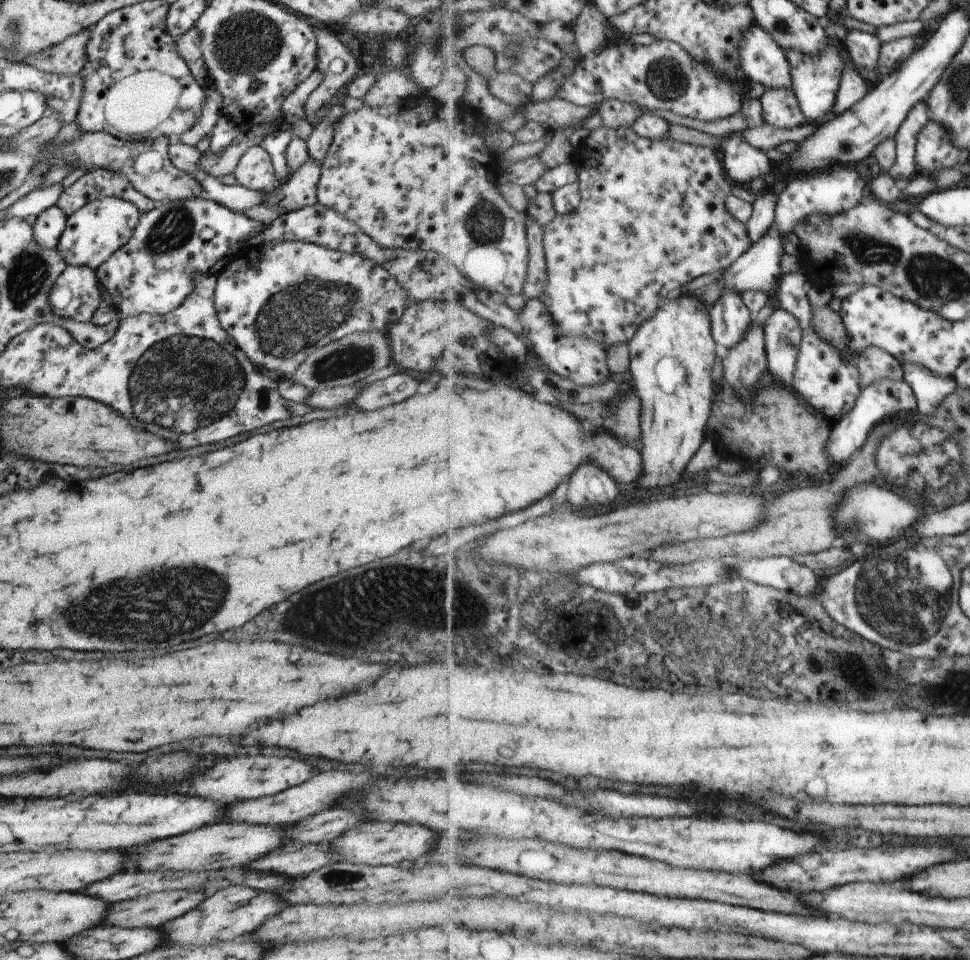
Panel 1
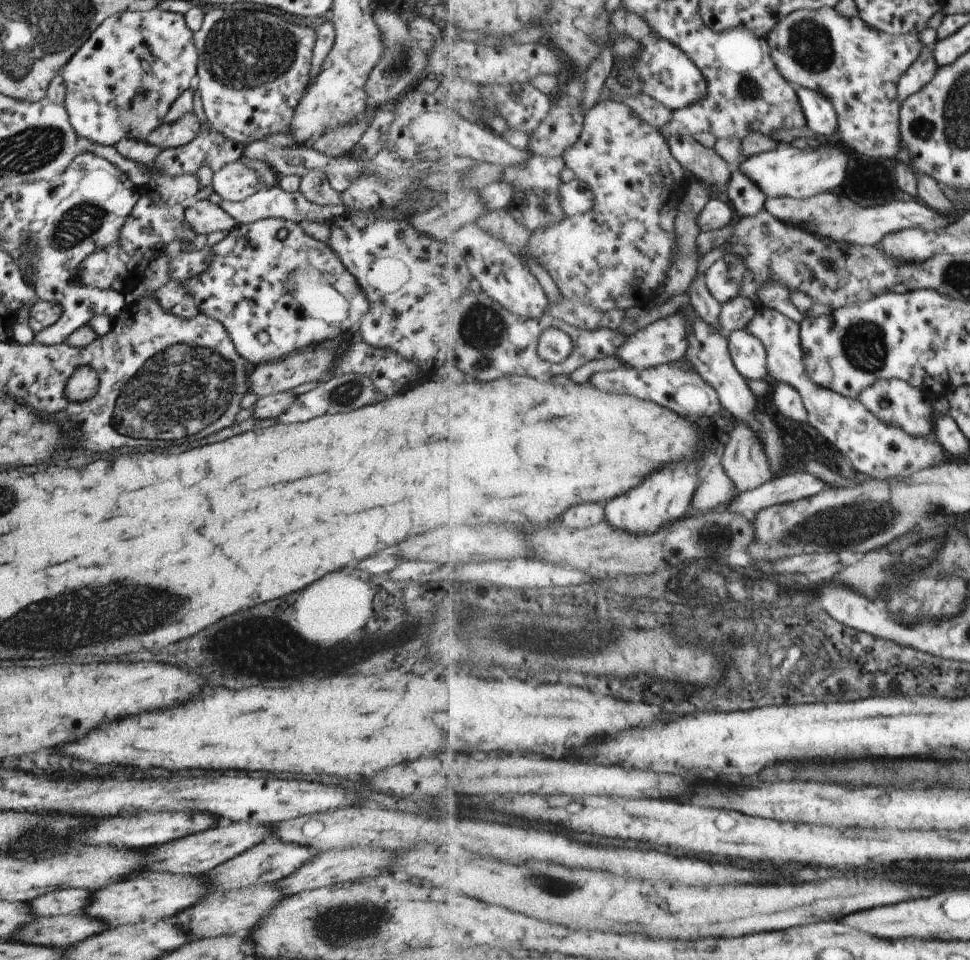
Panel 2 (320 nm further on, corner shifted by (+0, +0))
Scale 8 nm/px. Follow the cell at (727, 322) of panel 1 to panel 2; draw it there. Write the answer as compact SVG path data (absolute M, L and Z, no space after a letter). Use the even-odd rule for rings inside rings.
M733 330L727 334L729 352L739 373L750 380L767 378L767 352L763 342L749 330Z

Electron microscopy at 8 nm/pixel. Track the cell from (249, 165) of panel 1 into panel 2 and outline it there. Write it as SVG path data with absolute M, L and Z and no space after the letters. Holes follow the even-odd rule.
M241 159L233 160L213 172L211 188L221 200L241 201L263 188L257 174L247 168Z

